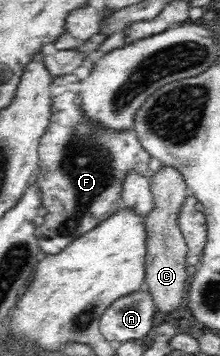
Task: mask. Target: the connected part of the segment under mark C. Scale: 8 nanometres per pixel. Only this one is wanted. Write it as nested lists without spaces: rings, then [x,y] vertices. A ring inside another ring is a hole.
[[[165,165],[162,170],[153,173],[150,180],[154,207],[153,211],[143,219],[146,225],[144,284],[153,296],[156,309],[169,313],[179,307],[179,304],[185,303],[183,295],[187,292],[191,276],[186,262],[188,247],[178,226],[178,209],[191,194],[181,174],[172,167]]]

